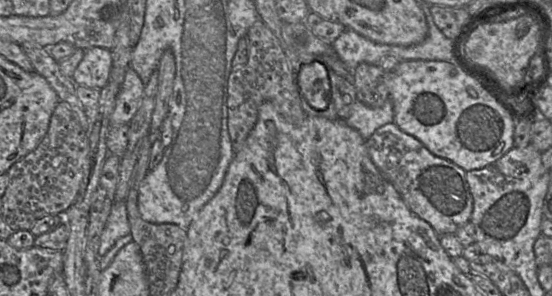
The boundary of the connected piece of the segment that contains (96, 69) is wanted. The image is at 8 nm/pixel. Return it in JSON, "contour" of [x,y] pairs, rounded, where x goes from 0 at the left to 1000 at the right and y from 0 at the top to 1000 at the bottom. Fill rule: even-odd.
{"contour":[[[167,159],[156,166],[129,267],[139,287],[183,304],[196,284],[201,226],[201,169]]]}

